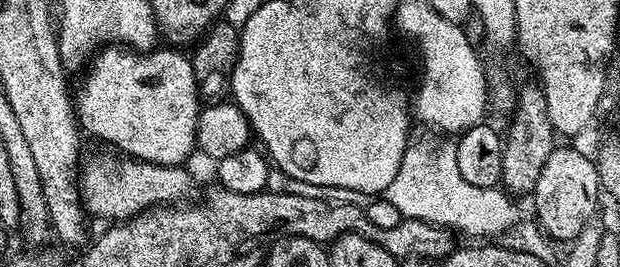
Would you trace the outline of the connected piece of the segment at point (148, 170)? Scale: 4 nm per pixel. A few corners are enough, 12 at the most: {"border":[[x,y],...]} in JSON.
{"border":[[95,156],[83,206],[126,222],[190,197],[186,167]]}

